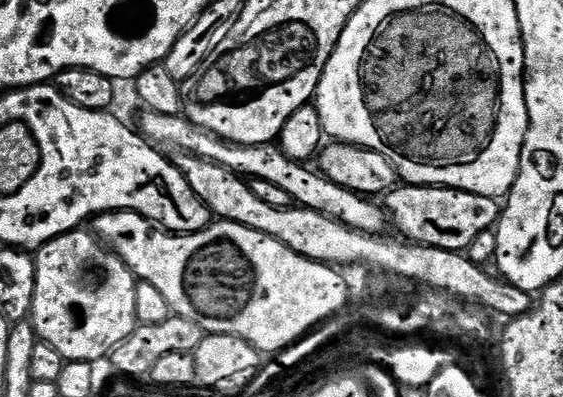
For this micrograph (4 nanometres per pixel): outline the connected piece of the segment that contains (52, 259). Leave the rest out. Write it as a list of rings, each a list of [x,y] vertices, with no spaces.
[[[90,230],[59,235],[38,248],[34,261],[36,291],[29,322],[36,336],[53,345],[64,361],[98,364],[98,359],[106,360],[140,326],[135,275]]]

